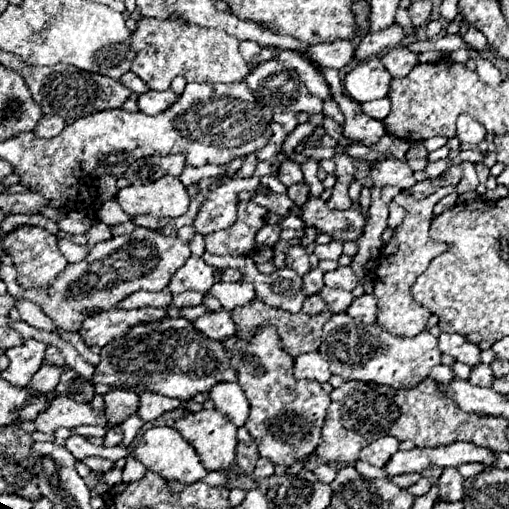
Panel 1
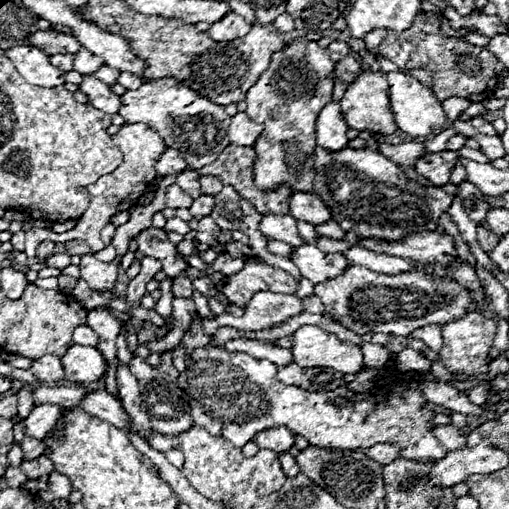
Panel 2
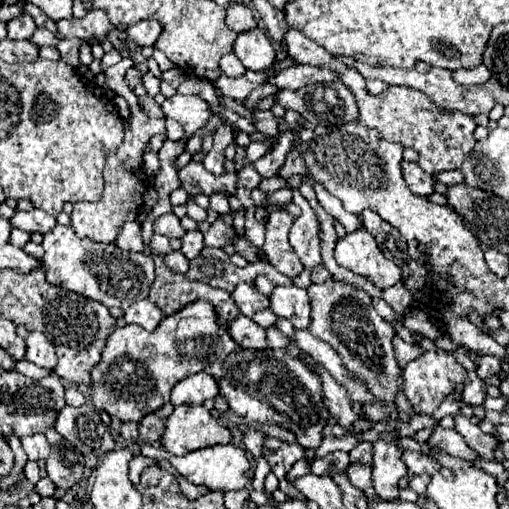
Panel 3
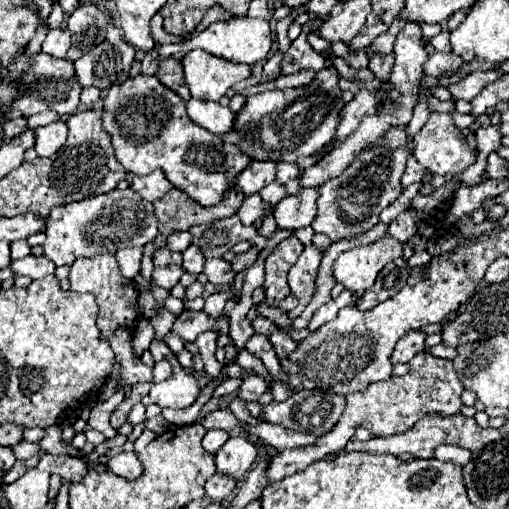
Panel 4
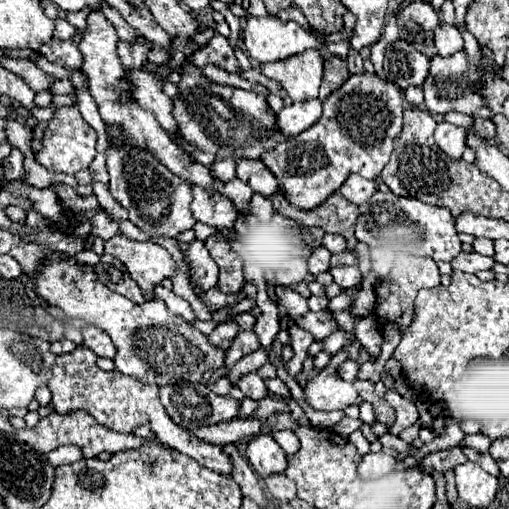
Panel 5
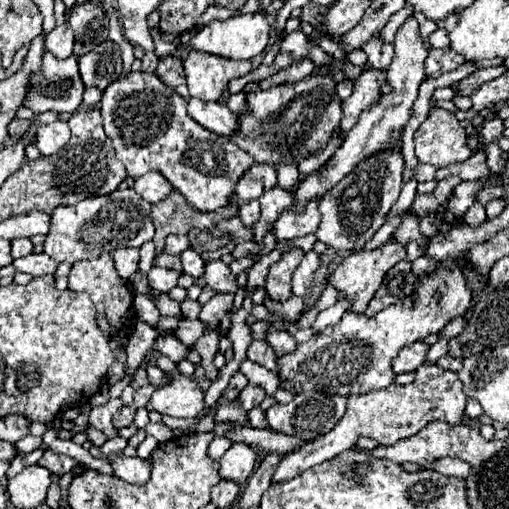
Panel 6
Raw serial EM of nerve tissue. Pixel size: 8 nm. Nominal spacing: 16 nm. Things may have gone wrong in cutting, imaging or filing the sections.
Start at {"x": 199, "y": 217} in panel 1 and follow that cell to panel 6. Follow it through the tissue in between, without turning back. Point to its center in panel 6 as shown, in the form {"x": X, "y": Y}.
{"x": 304, "y": 278}

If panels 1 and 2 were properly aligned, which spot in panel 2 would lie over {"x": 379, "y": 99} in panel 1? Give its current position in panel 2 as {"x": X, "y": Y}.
{"x": 80, "y": 343}

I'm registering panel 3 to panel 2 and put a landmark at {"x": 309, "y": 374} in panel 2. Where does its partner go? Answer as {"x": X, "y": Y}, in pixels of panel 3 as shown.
{"x": 380, "y": 236}

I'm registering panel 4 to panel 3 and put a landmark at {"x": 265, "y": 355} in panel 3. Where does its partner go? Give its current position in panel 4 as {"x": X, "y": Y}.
{"x": 276, "y": 156}

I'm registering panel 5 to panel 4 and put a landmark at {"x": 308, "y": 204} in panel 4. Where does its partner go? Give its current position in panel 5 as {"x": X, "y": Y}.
{"x": 200, "y": 201}

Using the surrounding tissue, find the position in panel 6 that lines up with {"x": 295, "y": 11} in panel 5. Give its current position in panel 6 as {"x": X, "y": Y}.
{"x": 211, "y": 9}

